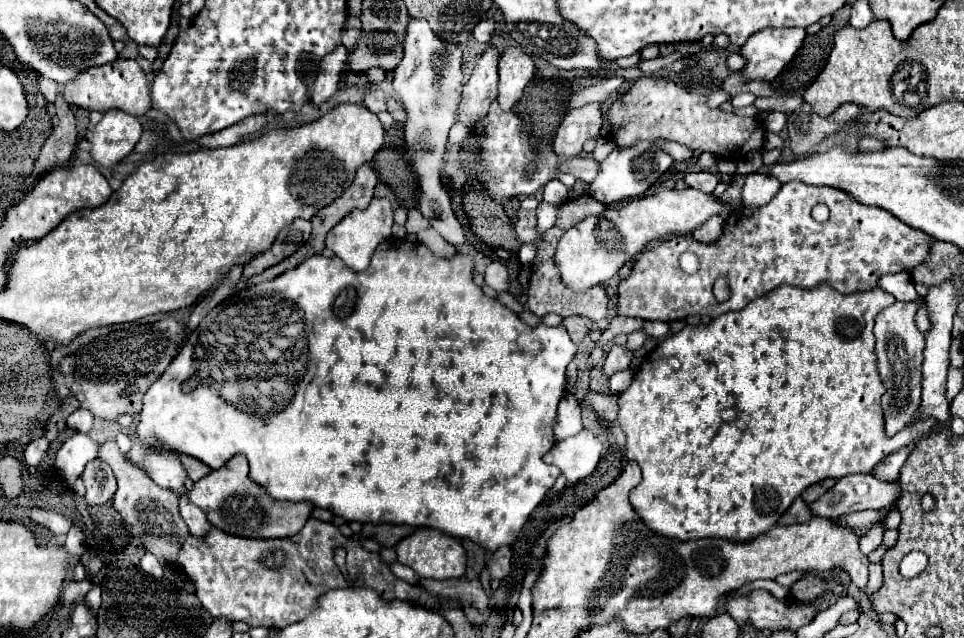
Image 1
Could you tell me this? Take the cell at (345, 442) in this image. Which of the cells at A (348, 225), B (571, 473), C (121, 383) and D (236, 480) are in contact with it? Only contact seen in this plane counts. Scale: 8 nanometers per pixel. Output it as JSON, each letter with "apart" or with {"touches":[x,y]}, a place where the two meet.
{"A":{"touches":[369,260]},"B":{"touches":[548,462]},"C":{"touches":[154,381]},"D":{"touches":[260,485]}}

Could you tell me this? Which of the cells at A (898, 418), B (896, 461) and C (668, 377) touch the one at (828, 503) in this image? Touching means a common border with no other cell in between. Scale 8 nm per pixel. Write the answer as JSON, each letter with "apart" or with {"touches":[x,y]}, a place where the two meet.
{"A":"apart","B":{"touches":[883,480]},"C":{"touches":[854,473]}}

